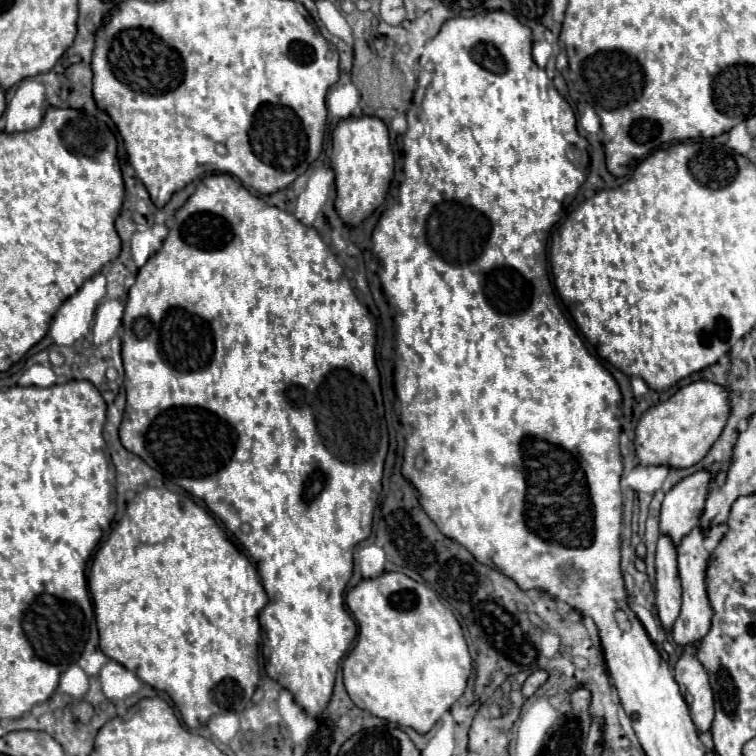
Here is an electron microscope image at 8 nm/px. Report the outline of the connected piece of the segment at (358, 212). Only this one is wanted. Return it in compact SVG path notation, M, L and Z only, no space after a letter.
M351 117L339 121L333 131L331 167L335 171L337 187L335 211L345 225L357 227L383 203L393 177L393 153L387 125L377 117Z

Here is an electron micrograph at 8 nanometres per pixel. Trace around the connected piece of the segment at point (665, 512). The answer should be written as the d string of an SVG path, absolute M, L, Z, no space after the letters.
M697 471L679 481L665 495L661 507L661 533L669 535L675 545L701 523L711 477L709 471Z

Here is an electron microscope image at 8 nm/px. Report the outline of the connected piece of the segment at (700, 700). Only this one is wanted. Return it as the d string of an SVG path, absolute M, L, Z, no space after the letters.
M699 641L685 645L679 661L675 663L675 681L689 707L691 719L699 731L709 731L713 723L713 691L709 685L707 669L697 659Z

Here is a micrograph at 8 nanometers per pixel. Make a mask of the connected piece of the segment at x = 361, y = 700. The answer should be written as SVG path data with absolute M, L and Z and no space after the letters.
M383 573L375 579L363 579L345 595L345 603L359 625L357 645L343 663L343 683L351 701L375 717L425 735L463 695L471 675L471 655L459 621L429 585L417 583L403 573Z

